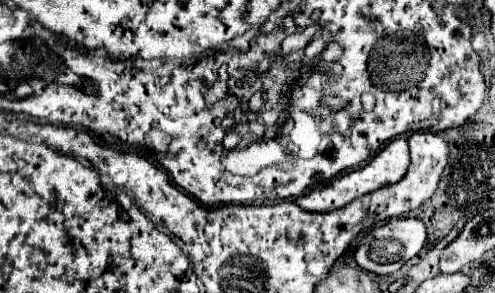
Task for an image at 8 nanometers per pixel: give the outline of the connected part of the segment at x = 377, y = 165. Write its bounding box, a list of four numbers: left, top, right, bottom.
[295,138,409,212]

